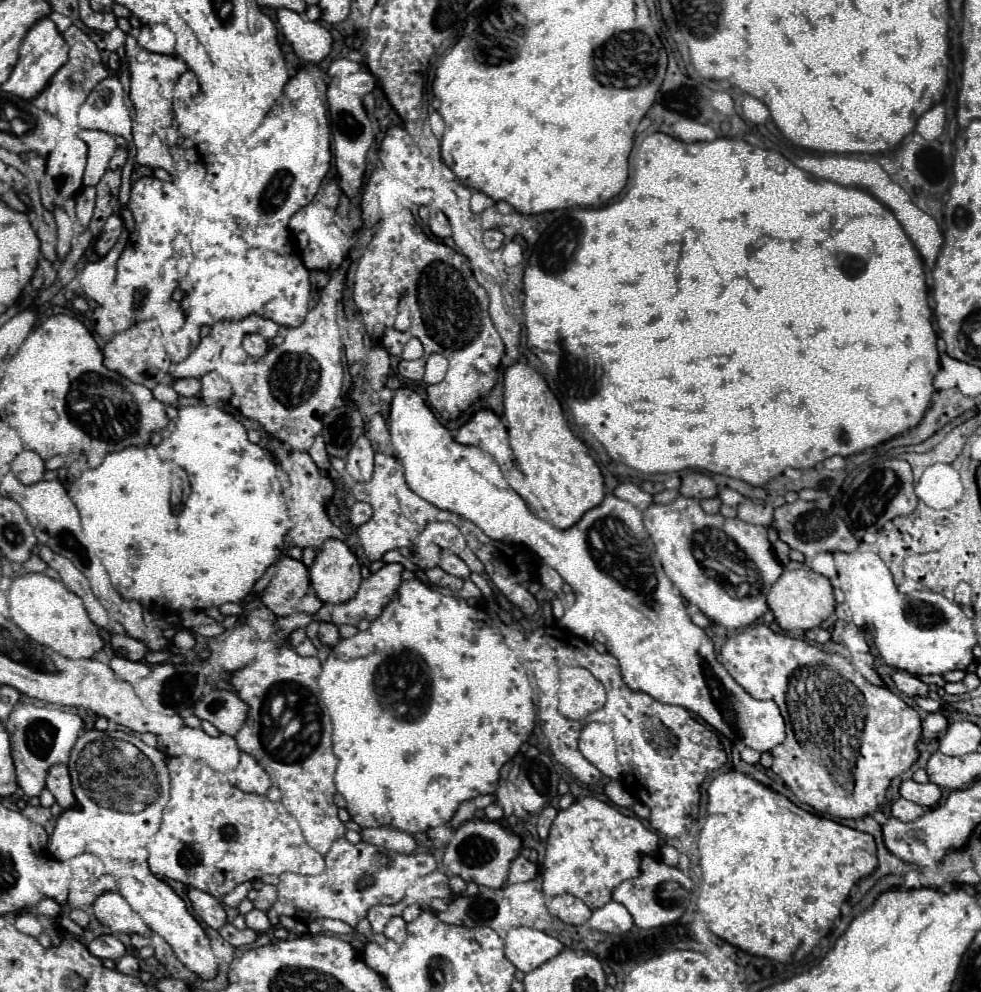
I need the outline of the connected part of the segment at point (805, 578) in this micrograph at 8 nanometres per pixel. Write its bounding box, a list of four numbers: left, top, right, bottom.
[768,566,836,630]

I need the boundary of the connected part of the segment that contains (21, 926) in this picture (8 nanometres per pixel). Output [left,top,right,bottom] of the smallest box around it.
[14,912,42,938]

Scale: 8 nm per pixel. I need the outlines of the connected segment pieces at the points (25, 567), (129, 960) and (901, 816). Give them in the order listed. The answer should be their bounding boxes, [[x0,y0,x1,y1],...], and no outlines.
[[20,556,48,572],[116,954,140,976],[892,798,924,822]]

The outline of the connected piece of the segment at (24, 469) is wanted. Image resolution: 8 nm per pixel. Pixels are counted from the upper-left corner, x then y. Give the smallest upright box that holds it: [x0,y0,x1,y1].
[12,450,44,484]

